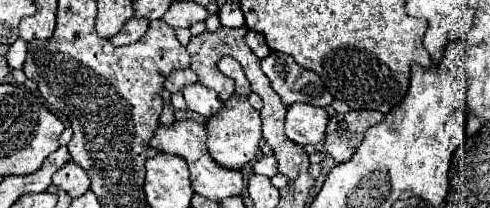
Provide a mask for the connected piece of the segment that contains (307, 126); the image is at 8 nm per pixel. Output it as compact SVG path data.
M295 103L285 115L285 133L297 145L317 145L325 137L329 115L323 107L313 107L307 103Z

